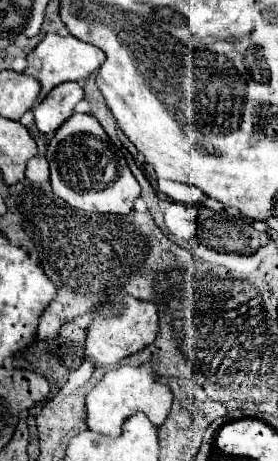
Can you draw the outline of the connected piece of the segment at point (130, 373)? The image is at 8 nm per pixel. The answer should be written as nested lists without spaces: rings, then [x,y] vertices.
[[[149,361],[143,365],[121,365],[115,369],[109,369],[101,381],[87,393],[87,425],[91,431],[103,433],[103,435],[117,435],[121,429],[121,423],[133,415],[133,411],[143,411],[157,427],[165,421],[171,409],[171,389],[161,383],[161,377],[157,375],[157,363]]]

